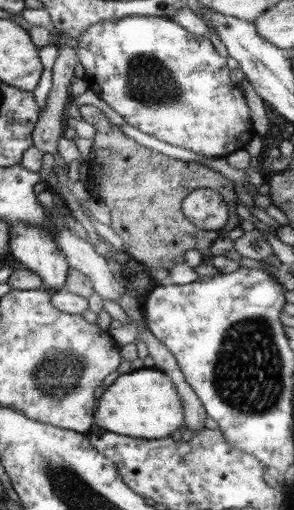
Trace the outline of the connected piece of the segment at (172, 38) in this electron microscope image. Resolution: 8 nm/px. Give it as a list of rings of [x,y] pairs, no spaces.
[[[128,16],[127,18],[98,22],[88,27],[83,33],[84,34],[80,34],[80,37],[77,39],[78,47],[76,47],[76,53],[80,65],[85,69],[82,79],[88,83],[87,89],[90,89],[90,91],[93,91],[100,99],[106,101],[106,103],[112,107],[114,111],[118,112],[132,127],[136,127],[140,131],[152,135],[164,143],[182,147],[210,158],[219,158],[234,151],[238,151],[246,147],[246,144],[254,137],[255,131],[250,119],[250,107],[248,107],[248,103],[246,103],[246,95],[244,95],[244,91],[230,79],[230,71],[228,71],[228,67],[226,67],[226,59],[220,57],[220,55],[216,53],[214,45],[208,41],[206,36],[194,35],[172,19],[154,16]]]

